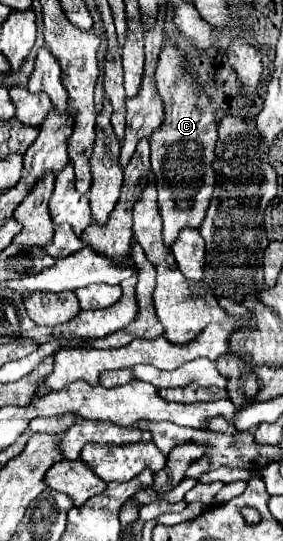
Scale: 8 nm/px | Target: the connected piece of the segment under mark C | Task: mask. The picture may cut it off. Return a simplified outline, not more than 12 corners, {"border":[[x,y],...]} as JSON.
{"border":[[166,41],[150,137],[166,247],[200,229],[216,171],[206,91]]}

